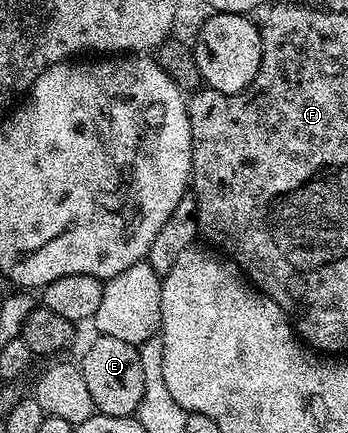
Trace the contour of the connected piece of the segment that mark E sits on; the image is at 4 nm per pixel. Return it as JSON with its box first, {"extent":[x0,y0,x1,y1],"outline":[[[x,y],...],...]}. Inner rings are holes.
{"extent":[78,334,146,417],"outline":[[[105,334],[93,339],[84,359],[79,359],[78,362],[82,377],[86,380],[86,388],[90,391],[90,400],[94,400],[96,410],[106,416],[133,417],[140,406],[143,388],[146,386],[139,349],[126,344],[126,340],[114,340],[114,336]]]}

